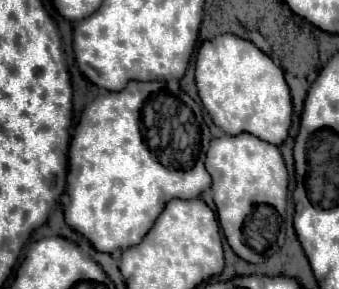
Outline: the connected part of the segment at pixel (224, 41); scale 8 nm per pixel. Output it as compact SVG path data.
M221 34L205 42L197 54L195 82L203 106L223 132L235 136L249 130L249 134L275 146L287 138L293 116L289 86L283 70L253 42L235 34Z

